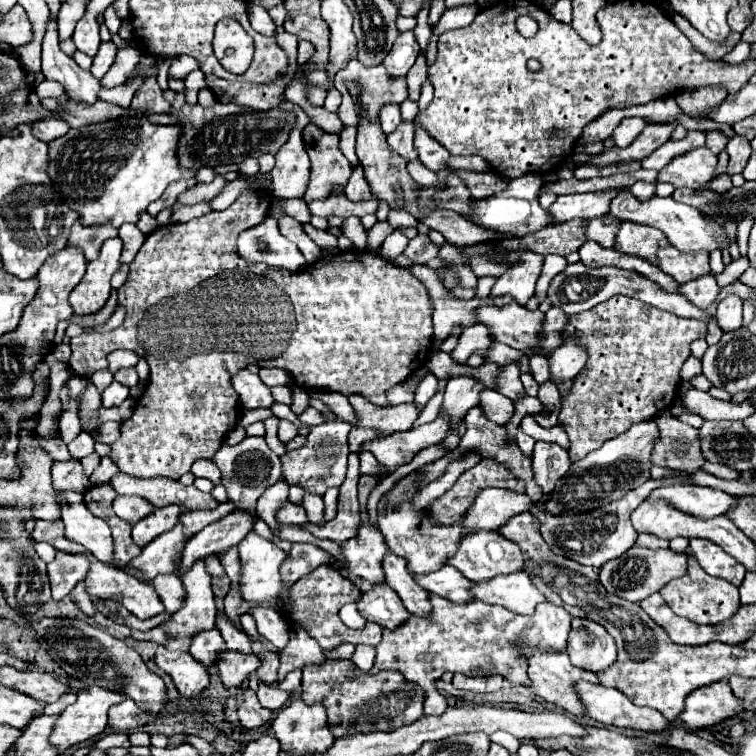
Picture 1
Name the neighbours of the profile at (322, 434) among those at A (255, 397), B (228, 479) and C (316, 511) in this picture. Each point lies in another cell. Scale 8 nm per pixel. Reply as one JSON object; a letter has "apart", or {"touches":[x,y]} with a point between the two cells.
{"A":"apart","B":{"touches":[281,467]},"C":{"touches":[313,494]}}

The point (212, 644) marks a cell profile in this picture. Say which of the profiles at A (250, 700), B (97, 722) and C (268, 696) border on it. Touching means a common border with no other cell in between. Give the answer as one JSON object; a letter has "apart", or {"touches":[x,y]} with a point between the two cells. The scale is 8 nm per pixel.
{"A":"apart","B":"apart","C":"apart"}

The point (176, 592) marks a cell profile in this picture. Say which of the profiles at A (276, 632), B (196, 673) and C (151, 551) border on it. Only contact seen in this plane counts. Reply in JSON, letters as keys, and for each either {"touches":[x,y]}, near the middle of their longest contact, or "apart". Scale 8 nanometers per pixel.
{"A":"apart","B":"apart","C":{"touches":[161,574]}}

